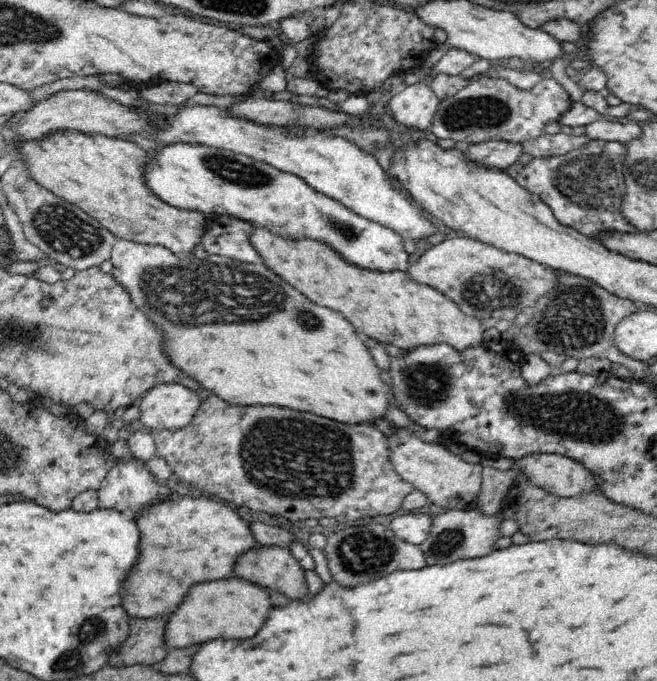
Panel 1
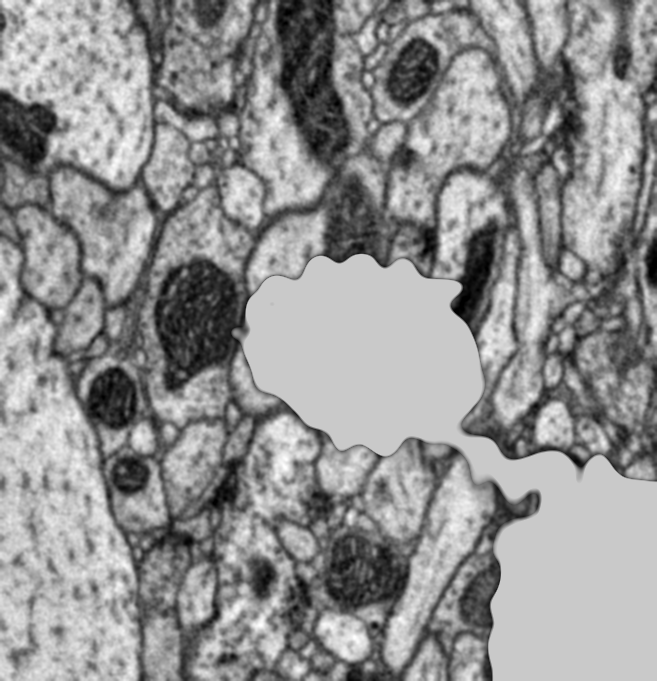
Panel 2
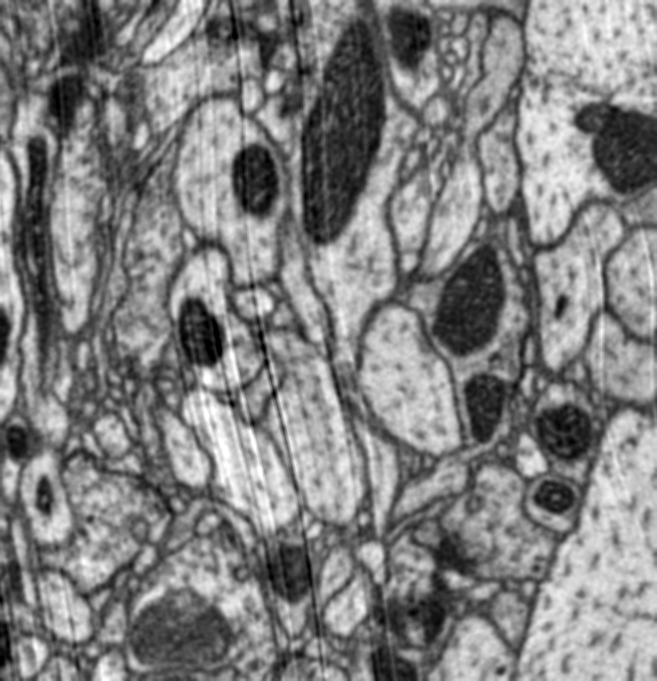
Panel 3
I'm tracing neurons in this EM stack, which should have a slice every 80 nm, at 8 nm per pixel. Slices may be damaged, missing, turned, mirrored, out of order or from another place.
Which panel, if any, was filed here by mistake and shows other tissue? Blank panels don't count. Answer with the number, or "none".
none

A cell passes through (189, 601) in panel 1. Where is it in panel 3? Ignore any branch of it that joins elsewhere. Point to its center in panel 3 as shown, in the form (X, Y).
(636, 278)

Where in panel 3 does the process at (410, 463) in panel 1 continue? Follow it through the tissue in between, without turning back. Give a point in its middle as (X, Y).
(499, 543)

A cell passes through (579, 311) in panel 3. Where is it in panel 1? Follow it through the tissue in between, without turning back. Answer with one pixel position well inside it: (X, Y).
(179, 543)

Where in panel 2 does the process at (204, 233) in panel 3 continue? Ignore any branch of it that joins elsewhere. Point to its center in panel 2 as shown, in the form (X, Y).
(467, 123)

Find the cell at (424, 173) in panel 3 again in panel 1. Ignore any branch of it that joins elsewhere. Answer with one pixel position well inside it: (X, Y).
(165, 405)

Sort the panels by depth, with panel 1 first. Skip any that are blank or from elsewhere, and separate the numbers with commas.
1, 2, 3

